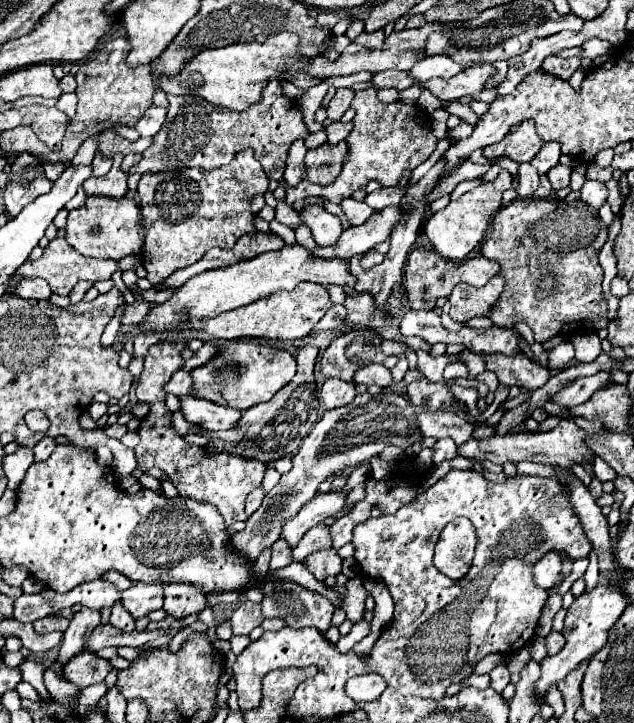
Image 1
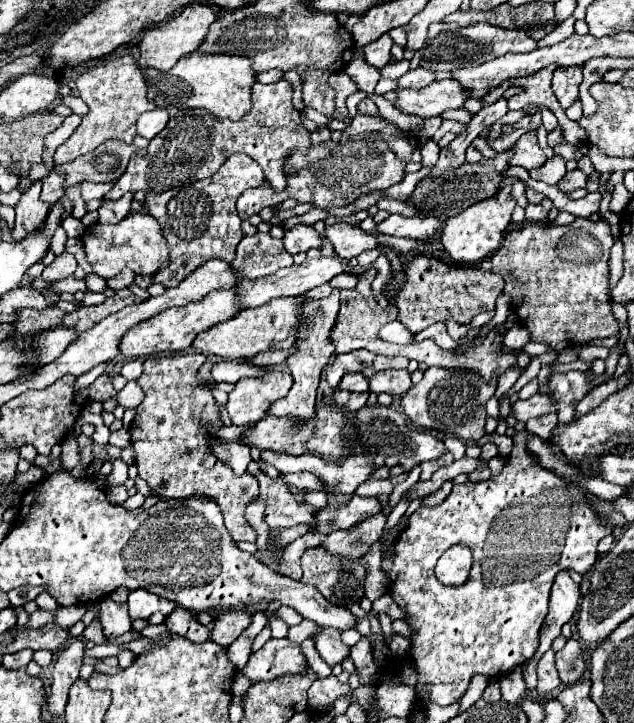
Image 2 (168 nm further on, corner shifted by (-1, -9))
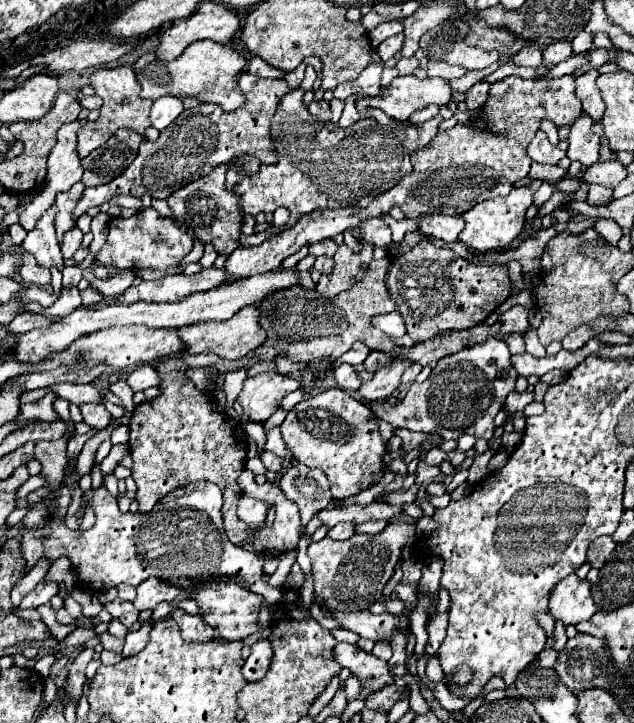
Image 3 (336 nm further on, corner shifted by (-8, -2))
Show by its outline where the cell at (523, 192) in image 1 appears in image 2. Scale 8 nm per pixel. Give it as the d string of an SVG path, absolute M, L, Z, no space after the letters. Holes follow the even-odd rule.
M528 204L528 208L526 208L526 220L528 222L548 222L548 212L540 204L538 206Z

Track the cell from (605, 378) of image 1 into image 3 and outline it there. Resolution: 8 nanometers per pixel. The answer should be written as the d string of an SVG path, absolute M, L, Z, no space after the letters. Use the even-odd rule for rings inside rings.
M511 391L507 395L507 401L505 401L505 407L509 413L515 413L515 411L523 411L525 405L529 405L533 401L533 393L531 391L525 391L525 393L517 393L517 391Z

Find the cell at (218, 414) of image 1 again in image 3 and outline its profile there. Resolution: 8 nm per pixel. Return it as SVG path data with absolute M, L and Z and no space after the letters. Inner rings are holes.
M329 389L299 401L281 423L281 435L297 461L307 467L319 467L327 475L333 499L357 495L383 475L381 455L387 451L387 445L381 441L377 417L367 403L353 399L343 389ZM301 431L315 439L301 439Z

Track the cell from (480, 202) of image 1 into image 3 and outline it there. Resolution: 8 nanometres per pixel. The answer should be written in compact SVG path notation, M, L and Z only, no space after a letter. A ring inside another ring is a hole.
M515 187L507 197L495 197L477 203L473 209L463 213L465 229L461 231L459 241L477 253L491 253L505 249L521 233L525 223L525 211L531 207L531 203L533 203L533 191L527 187Z

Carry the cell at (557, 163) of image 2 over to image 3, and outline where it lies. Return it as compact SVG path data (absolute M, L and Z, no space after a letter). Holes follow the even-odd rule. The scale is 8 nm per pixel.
M533 163L529 177L531 179L541 179L541 181L557 181L567 175L567 169L559 165L543 165L543 163Z

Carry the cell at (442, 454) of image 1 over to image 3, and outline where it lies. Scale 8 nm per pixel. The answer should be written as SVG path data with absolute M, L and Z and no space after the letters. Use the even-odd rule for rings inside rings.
M419 461L415 483L417 483L417 485L425 485L429 479L433 479L433 477L437 477L437 475L441 475L441 471L439 471L437 465L427 465L427 463Z

